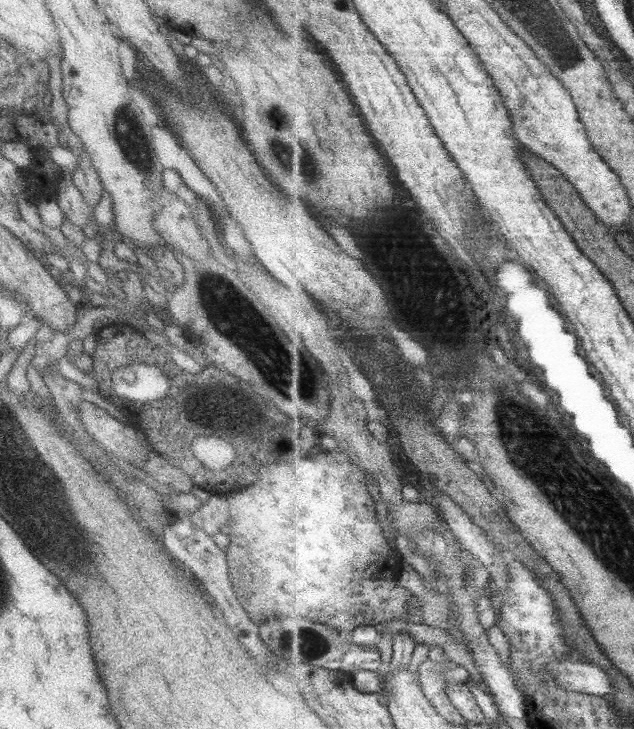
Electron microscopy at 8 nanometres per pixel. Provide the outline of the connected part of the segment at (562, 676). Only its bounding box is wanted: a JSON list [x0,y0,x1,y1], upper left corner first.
[548,660,615,698]

